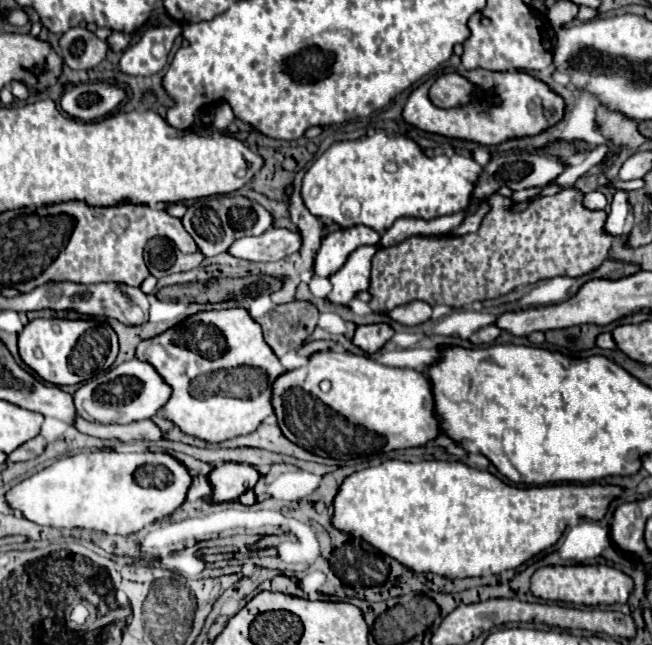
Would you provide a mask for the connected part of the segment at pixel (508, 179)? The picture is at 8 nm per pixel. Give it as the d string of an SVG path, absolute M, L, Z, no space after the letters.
M518 152L518 154L498 154L494 156L488 166L484 166L478 186L474 188L472 198L488 198L494 194L498 188L508 186L510 190L526 190L526 188L544 188L548 186L554 178L558 178L566 170L566 162L562 158L554 156L542 156L542 154L530 154L530 152Z

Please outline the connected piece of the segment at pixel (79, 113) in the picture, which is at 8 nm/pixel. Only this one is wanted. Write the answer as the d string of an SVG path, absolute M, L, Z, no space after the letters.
M82 82L60 98L60 108L80 122L94 122L112 114L126 100L126 92L112 82Z

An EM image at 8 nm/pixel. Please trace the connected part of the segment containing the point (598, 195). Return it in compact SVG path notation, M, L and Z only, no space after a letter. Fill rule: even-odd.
M594 190L594 192L590 192L590 194L584 194L582 204L584 204L584 208L588 208L588 210L604 210L607 205L607 199L604 198L604 194L602 194L600 190Z

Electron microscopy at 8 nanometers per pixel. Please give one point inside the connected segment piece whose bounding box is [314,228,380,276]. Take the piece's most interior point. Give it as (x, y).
(336, 247)

